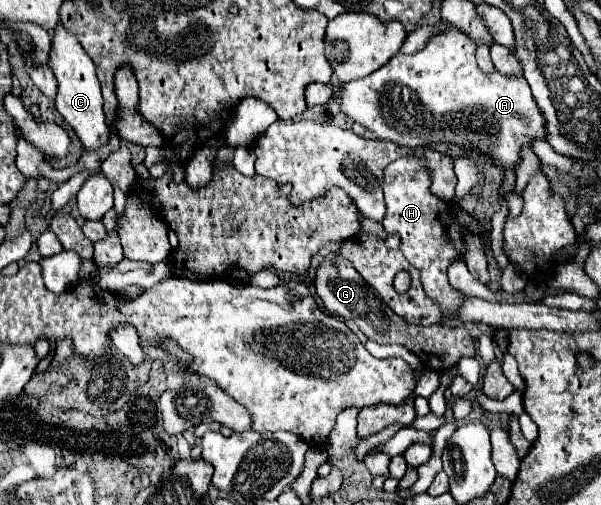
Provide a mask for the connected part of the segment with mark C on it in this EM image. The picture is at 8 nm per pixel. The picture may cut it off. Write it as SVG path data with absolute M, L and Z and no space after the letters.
M61 25L53 31L53 37L51 37L49 67L53 69L53 73L57 77L57 85L59 85L57 99L55 99L57 111L73 127L73 131L81 139L83 147L89 151L95 151L101 145L107 145L111 129L105 123L103 97L101 97L101 87L97 81L97 75L95 75L95 65L93 65L91 57L83 51L79 41L75 37L71 37Z

